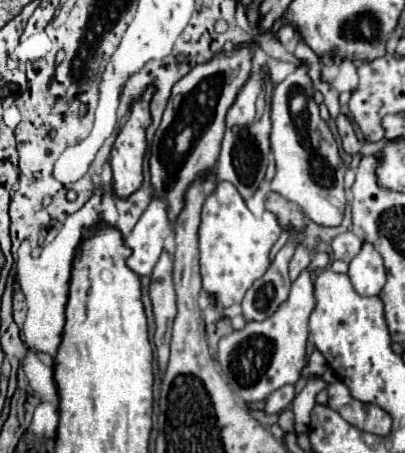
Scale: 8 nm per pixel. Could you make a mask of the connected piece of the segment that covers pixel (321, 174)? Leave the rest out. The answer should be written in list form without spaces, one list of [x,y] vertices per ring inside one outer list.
[[[301,64],[273,90],[271,146],[275,152],[277,174],[271,182],[271,190],[279,192],[283,198],[291,202],[297,202],[313,222],[321,226],[337,226],[341,224],[345,210],[343,190],[345,164],[339,158],[337,142],[329,126],[319,116],[313,92],[315,92],[313,80],[305,64]]]

